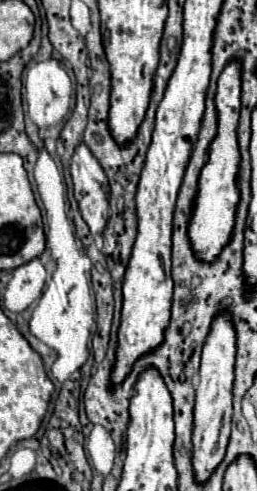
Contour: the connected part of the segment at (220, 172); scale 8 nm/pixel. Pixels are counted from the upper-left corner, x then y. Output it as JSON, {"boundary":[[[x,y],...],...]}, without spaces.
{"boundary":[[[232,59],[226,63],[224,71],[218,79],[218,91],[216,91],[216,107],[218,107],[218,135],[214,137],[210,145],[208,163],[202,167],[200,183],[198,183],[198,195],[194,201],[194,213],[188,225],[188,237],[196,251],[196,257],[202,261],[214,261],[222,247],[230,241],[232,229],[234,229],[234,217],[236,217],[236,205],[240,199],[238,191],[238,165],[240,165],[240,151],[236,141],[236,125],[238,125],[238,113],[240,113],[240,61]]]}

